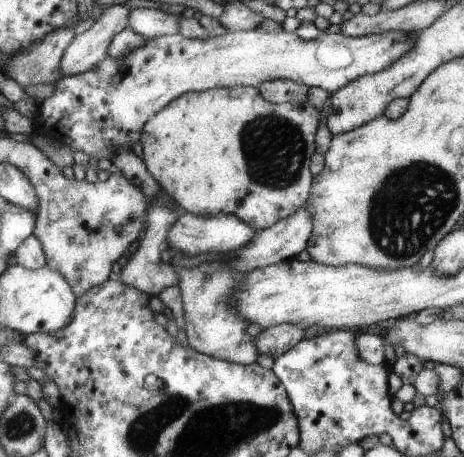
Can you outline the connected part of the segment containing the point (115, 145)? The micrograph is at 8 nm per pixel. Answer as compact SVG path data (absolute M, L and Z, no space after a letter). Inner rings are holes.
M262 29L230 32L218 37L185 38L181 33L156 36L144 42L144 46L132 50L131 54L115 58L107 55L97 66L81 74L63 77L54 83L52 96L39 103L28 103L26 112L33 122L33 131L27 136L27 141L34 145L38 136L46 137L51 142L58 139L60 146L71 147L76 151L94 157L97 160L114 158L116 150L131 148L140 141L144 126L164 106L169 105L182 94L192 91L204 91L217 87L236 87L249 85L258 87L268 80L294 80L310 87L319 87L328 93L343 89L348 82L366 74L377 74L380 70L388 69L398 58L403 57L416 45L417 32L390 30L382 34L370 36L350 36L327 34L322 32L316 40L302 40L295 32L266 32Z

